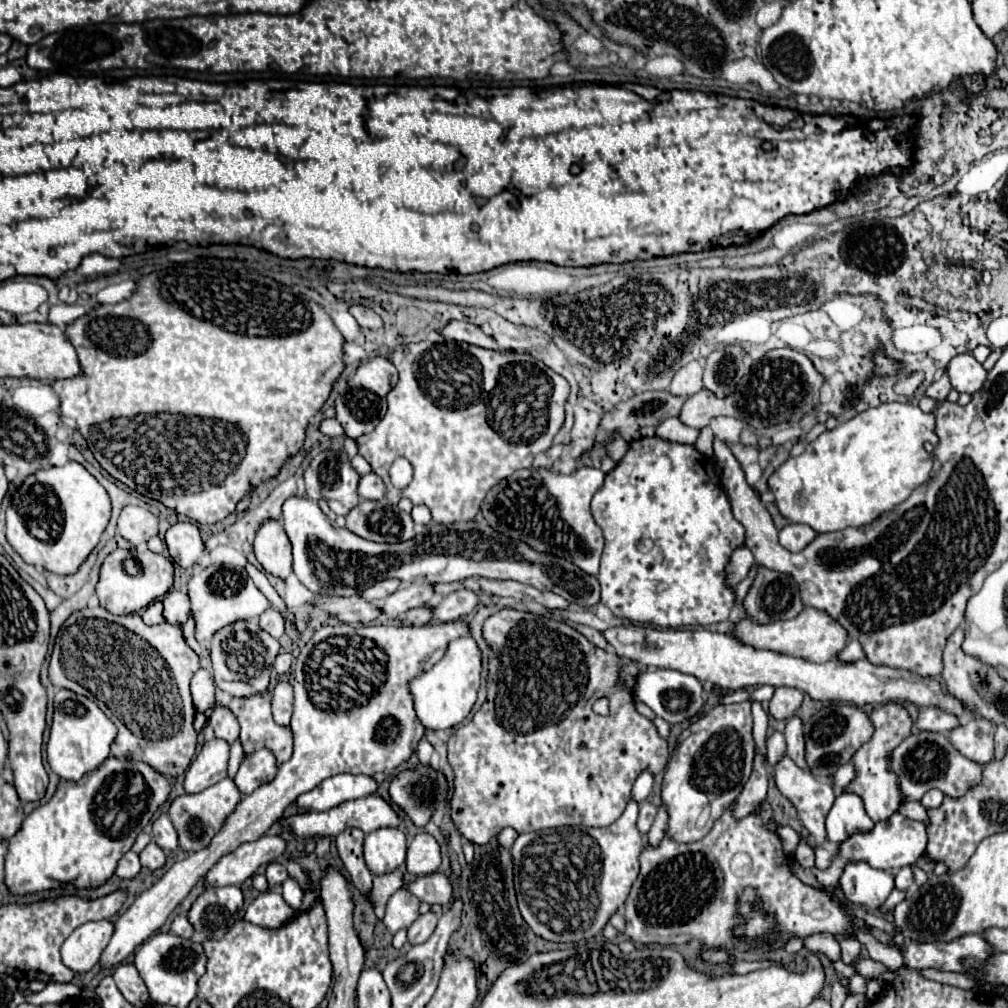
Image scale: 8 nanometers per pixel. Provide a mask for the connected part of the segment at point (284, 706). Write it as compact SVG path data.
M280 680L276 684L276 688L274 688L272 714L274 714L276 724L290 726L290 716L292 716L292 686L286 680Z

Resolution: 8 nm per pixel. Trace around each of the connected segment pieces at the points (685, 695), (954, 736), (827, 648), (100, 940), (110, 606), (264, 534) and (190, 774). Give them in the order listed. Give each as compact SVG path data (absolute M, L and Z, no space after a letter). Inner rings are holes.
M646 668L646 670L638 672L634 690L636 690L636 698L640 702L644 702L646 706L650 706L656 716L664 718L670 724L678 724L678 722L690 718L692 714L700 712L700 708L704 706L702 684L694 676L684 674L684 672L676 672L676 670Z
M972 718L948 732L948 738L962 756L982 766L994 760L994 724L984 718Z
M804 608L796 618L778 620L776 624L756 624L750 616L744 616L740 622L734 624L732 636L736 636L736 640L752 648L764 648L764 650L772 650L772 652L812 660L812 662L824 662L836 658L836 654L848 642L848 632L826 612L816 608Z
M98 920L76 928L62 944L62 962L76 974L90 972L114 932L112 922Z
M114 550L110 556L106 556L102 570L100 570L100 582L96 586L96 594L100 598L100 606L106 608L112 614L132 614L132 612L140 612L144 608L148 608L148 604L152 604L154 600L166 596L172 588L172 578L174 578L174 566L172 560L164 558L162 554L144 550ZM132 558L138 566L138 574L130 576L124 570L124 562Z
M268 520L260 526L254 540L254 552L262 568L272 576L286 580L292 574L292 548L280 522Z
M218 738L204 744L202 752L196 756L196 760L186 770L186 780L184 780L186 794L202 792L204 788L218 784L220 780L226 778L228 750L230 746Z

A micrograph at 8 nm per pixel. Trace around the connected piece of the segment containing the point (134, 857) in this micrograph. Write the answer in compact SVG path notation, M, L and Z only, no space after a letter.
M130 850L130 852L126 852L126 854L120 858L118 868L116 868L116 874L118 874L120 878L124 878L124 880L132 880L132 878L136 878L136 876L140 874L140 870L142 870L140 858L138 858L138 854L134 854L134 852Z

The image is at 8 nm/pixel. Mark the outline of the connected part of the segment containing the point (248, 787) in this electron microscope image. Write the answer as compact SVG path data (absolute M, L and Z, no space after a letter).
M264 748L250 756L244 756L234 782L238 790L248 796L262 784L268 784L276 776L276 772L278 772L278 766L276 766L272 752Z

